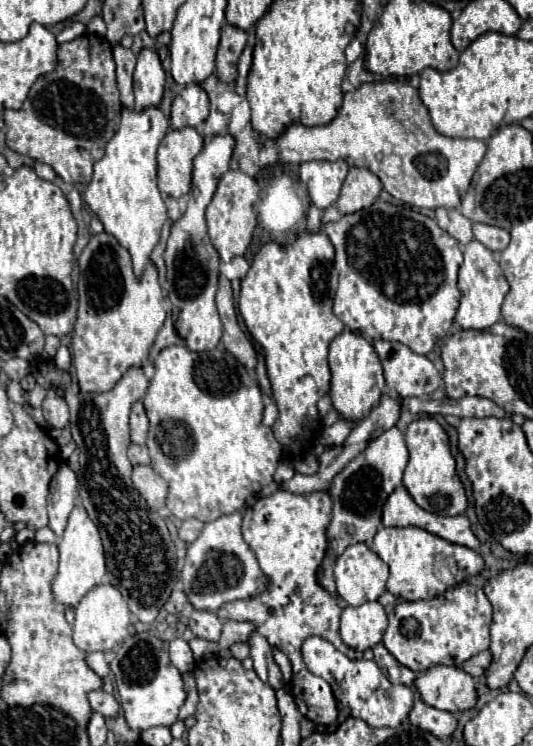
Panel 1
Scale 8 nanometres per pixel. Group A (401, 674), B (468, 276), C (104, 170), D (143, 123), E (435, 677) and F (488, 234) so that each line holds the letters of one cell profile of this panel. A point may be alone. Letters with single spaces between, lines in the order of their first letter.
A
B
C D
E
F

